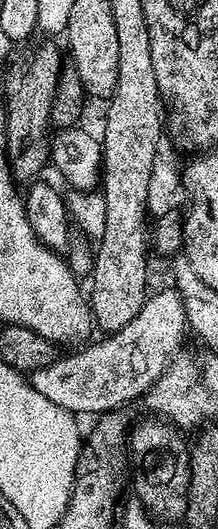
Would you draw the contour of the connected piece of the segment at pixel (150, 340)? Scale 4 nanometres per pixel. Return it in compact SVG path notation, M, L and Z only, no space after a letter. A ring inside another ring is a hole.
M175 290L169 292L157 292L148 297L145 305L139 310L139 314L123 330L108 333L105 340L94 339L86 343L74 356L62 355L52 360L47 366L31 373L31 383L47 402L55 402L64 412L80 414L80 412L93 412L92 414L104 414L124 409L124 404L132 400L140 401L155 381L165 372L165 367L173 361L174 356L182 351L181 339L187 336L187 321L185 318L185 307L181 296Z

